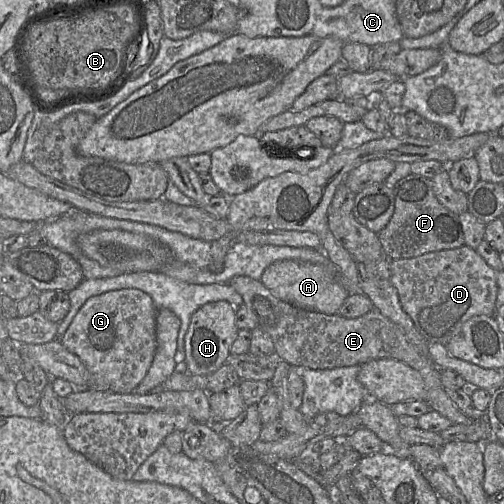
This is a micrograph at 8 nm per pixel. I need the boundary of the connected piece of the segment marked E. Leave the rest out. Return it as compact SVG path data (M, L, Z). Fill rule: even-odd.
M235 276L228 284L242 296L243 304L254 313L257 327L271 337L275 353L290 366L322 370L362 365L381 358L395 359L420 373L426 388L425 403L430 410L447 418L452 425L472 423L473 420L466 417L445 393L437 367L430 358L421 356L401 329L377 309L373 308L358 318L327 315L284 302L275 297L260 280L248 276Z

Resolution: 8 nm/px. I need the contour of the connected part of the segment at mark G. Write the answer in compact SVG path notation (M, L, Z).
M121 289L88 298L62 337L63 346L80 358L90 374L88 389L129 394L146 376L155 356L158 308L145 292Z

